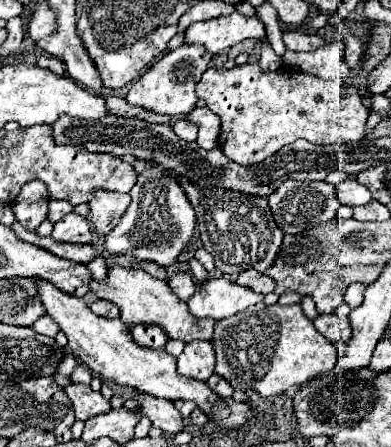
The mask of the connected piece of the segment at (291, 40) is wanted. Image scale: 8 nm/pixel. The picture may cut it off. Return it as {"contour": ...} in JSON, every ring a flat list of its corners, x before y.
{"contour":[[284,33,284,45,290,51,316,51,326,45,326,41,322,37,312,37,304,33]]}

